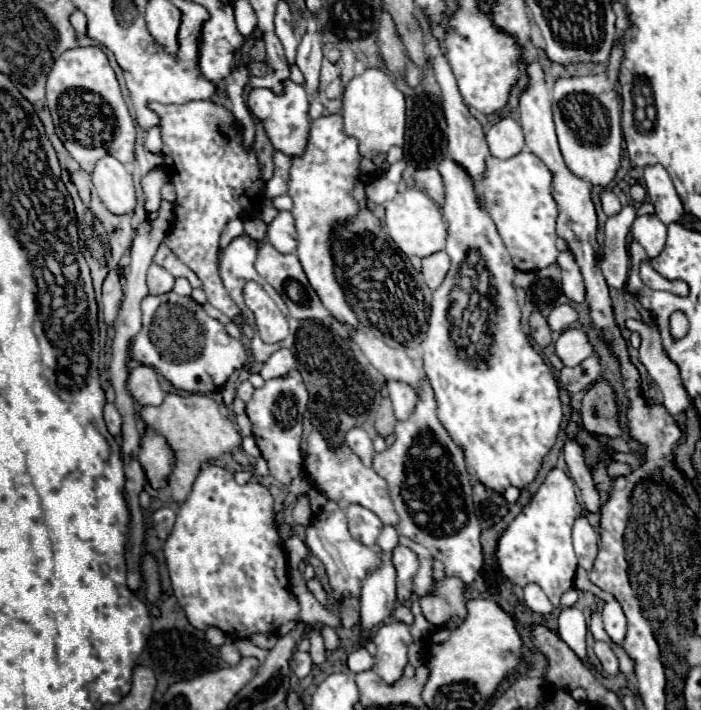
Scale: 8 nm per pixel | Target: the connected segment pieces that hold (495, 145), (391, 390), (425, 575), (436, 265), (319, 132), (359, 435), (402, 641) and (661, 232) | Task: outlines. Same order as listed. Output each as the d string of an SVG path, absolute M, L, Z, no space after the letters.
M503 117L487 131L487 145L491 155L497 159L509 159L521 153L525 147L521 125L511 117Z
M385 381L385 387L387 387L387 393L393 401L393 411L395 411L395 417L399 421L403 419L409 419L409 415L413 413L413 407L417 405L417 393L411 385L407 383L401 383L401 381Z
M405 539L405 543L401 541L401 545L407 545L407 547L411 547L411 551L415 551L417 553L417 557L419 557L419 571L415 573L415 577L413 577L413 587L411 587L411 591L415 593L415 595L425 595L425 593L429 593L431 589L433 589L433 579L431 579L431 563L433 563L433 557L429 555L429 549L425 549L425 547L421 547L421 545L413 545L409 539Z
M437 251L437 253L423 259L421 273L423 273L425 283L431 289L437 289L443 283L447 271L449 271L449 255L445 251Z
M341 115L319 117L311 121L309 139L303 155L291 159L287 181L289 185L287 193L293 199L291 213L295 217L295 229L299 235L297 257L301 259L309 283L313 283L313 289L317 291L317 295L321 295L321 301L333 313L335 319L357 327L361 327L361 323L349 309L339 283L333 279L333 257L329 255L329 231L333 229L333 223L349 219L357 213L357 203L349 195L349 191L353 189L353 183L359 177L359 159L361 155L357 153L357 141L353 137L343 135L341 131Z
M353 427L351 431L347 431L345 435L345 443L349 445L349 449L367 465L371 467L371 459L373 459L373 443L371 437L361 429L361 427Z
M405 623L383 625L375 635L377 655L375 655L375 673L387 683L393 685L403 677L407 665L407 645L411 643L411 633Z
M643 215L637 217L631 235L641 247L647 251L647 255L653 259L665 249L665 239L667 239L667 225L663 225L655 215Z

